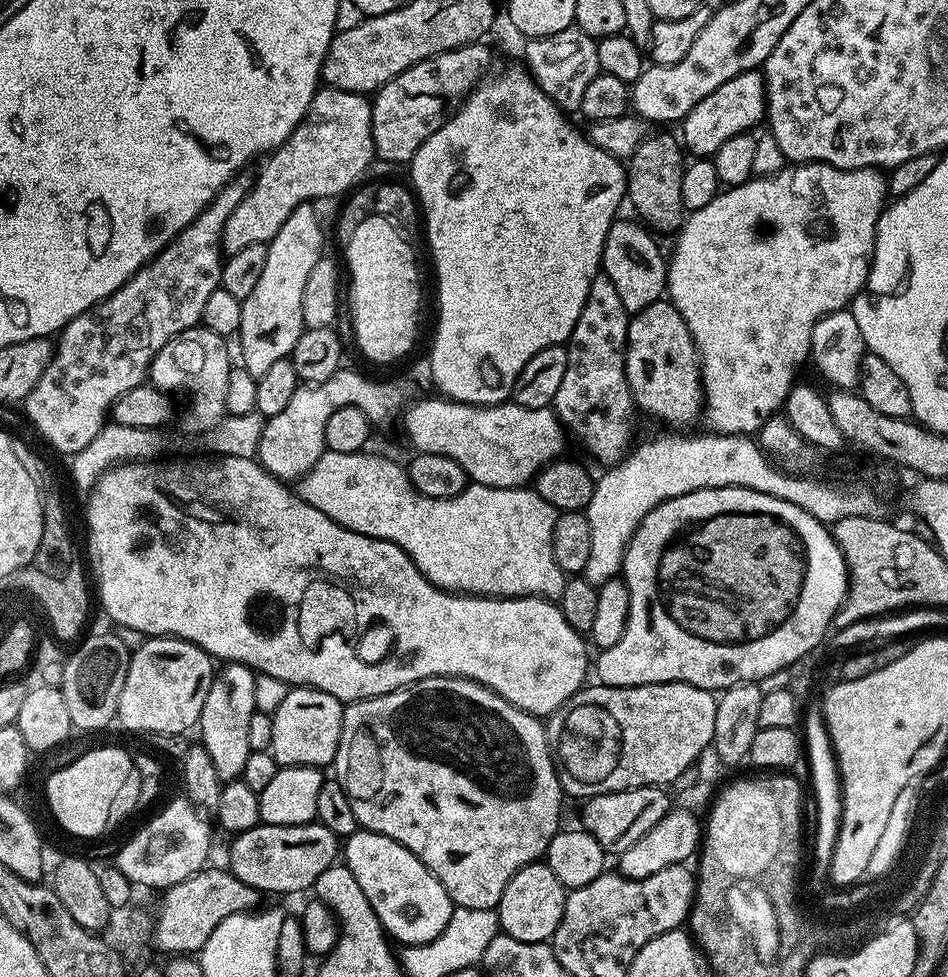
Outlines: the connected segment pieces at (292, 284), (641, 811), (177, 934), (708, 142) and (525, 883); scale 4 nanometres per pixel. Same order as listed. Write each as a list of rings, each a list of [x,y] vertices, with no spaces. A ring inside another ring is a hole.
[[[311,203],[298,205],[286,218],[285,224],[267,243],[266,266],[254,286],[254,291],[242,302],[242,322],[238,333],[242,367],[259,378],[274,366],[274,362],[291,357],[300,333],[304,331],[302,318],[302,290],[306,278],[314,270],[314,262],[325,255],[324,228],[320,216]]]
[[[663,787],[627,788],[625,792],[607,792],[587,797],[584,804],[583,831],[589,832],[602,845],[605,853],[619,854],[632,847],[652,827],[657,826],[670,809]]]
[[[205,867],[190,878],[178,882],[167,889],[160,900],[160,909],[154,912],[155,928],[151,943],[157,944],[168,954],[196,954],[206,942],[206,938],[230,914],[248,914],[261,903],[261,893],[252,889],[223,867]]]
[[[759,71],[743,72],[730,78],[718,90],[714,90],[694,110],[690,110],[682,121],[684,136],[682,144],[685,149],[696,158],[711,157],[713,152],[730,138],[740,132],[755,129],[755,124],[766,116],[766,81]],[[689,148],[689,149],[688,149]]]
[[[537,862],[520,868],[518,874],[510,878],[498,905],[500,932],[518,938],[518,942],[543,944],[551,941],[562,922],[565,899],[566,885],[554,878],[554,870],[550,870],[547,863]]]

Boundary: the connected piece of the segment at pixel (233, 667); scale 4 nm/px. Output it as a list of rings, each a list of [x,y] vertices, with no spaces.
[[[225,663],[224,668],[215,673],[208,691],[206,702],[202,706],[198,725],[199,739],[213,759],[214,769],[221,781],[235,780],[243,773],[249,754],[247,728],[252,713],[257,711],[256,679],[257,673],[244,664]]]

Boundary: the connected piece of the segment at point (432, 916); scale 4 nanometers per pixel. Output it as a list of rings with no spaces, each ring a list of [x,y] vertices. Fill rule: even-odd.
[[[358,830],[347,837],[342,844],[342,860],[348,863],[351,882],[362,886],[362,894],[370,902],[377,918],[382,919],[386,931],[394,934],[394,940],[403,945],[429,944],[446,930],[454,907],[452,899],[446,894],[442,882],[406,846],[394,842],[377,832]]]

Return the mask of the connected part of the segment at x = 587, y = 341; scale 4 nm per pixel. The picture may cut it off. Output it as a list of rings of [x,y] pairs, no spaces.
[[[598,274],[592,280],[588,297],[584,303],[582,314],[574,326],[572,335],[566,341],[568,349],[568,365],[562,378],[562,386],[558,386],[558,394],[554,401],[554,411],[557,420],[564,425],[569,433],[576,435],[576,440],[592,456],[605,460],[605,465],[611,466],[623,459],[633,447],[632,412],[634,401],[628,379],[624,373],[624,343],[628,337],[628,322],[630,314],[622,306],[622,298],[618,298],[618,290],[614,290],[614,282],[603,274]]]

